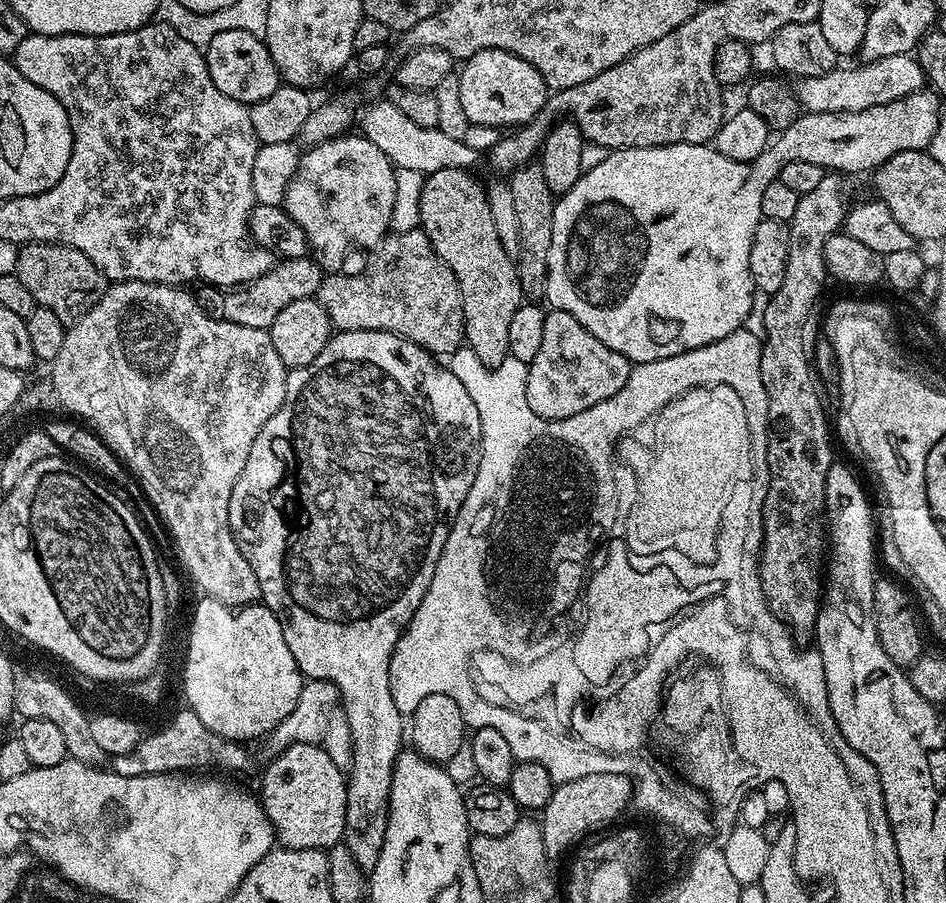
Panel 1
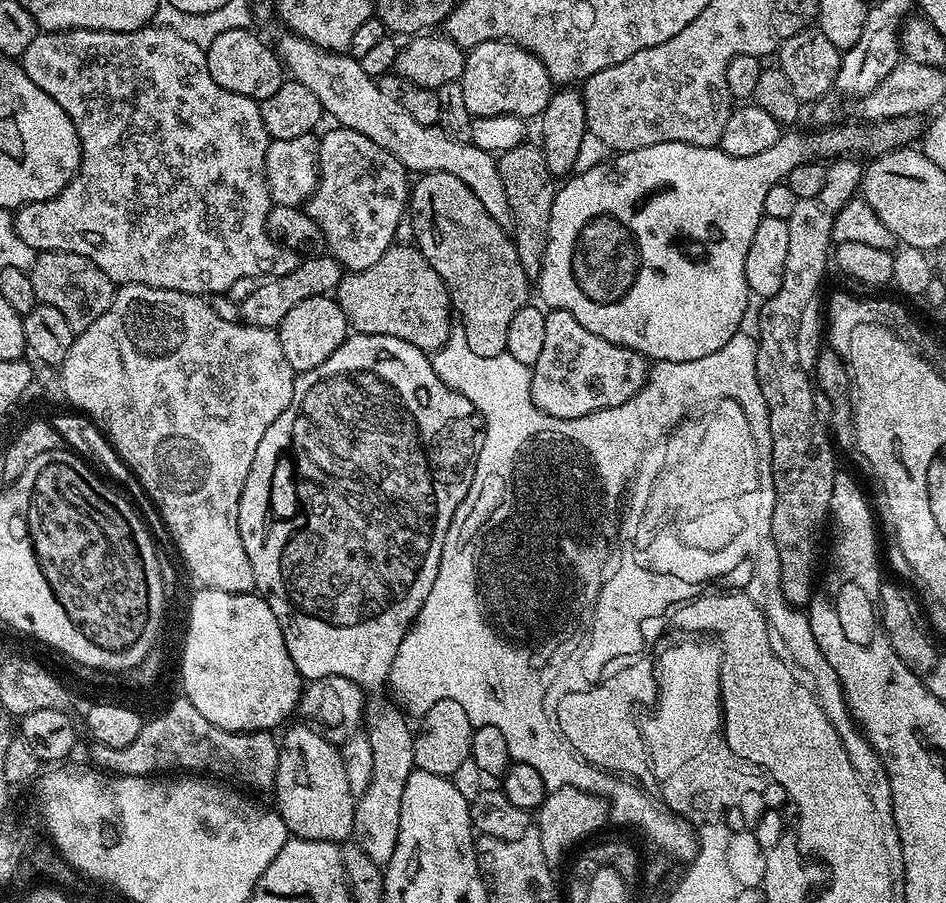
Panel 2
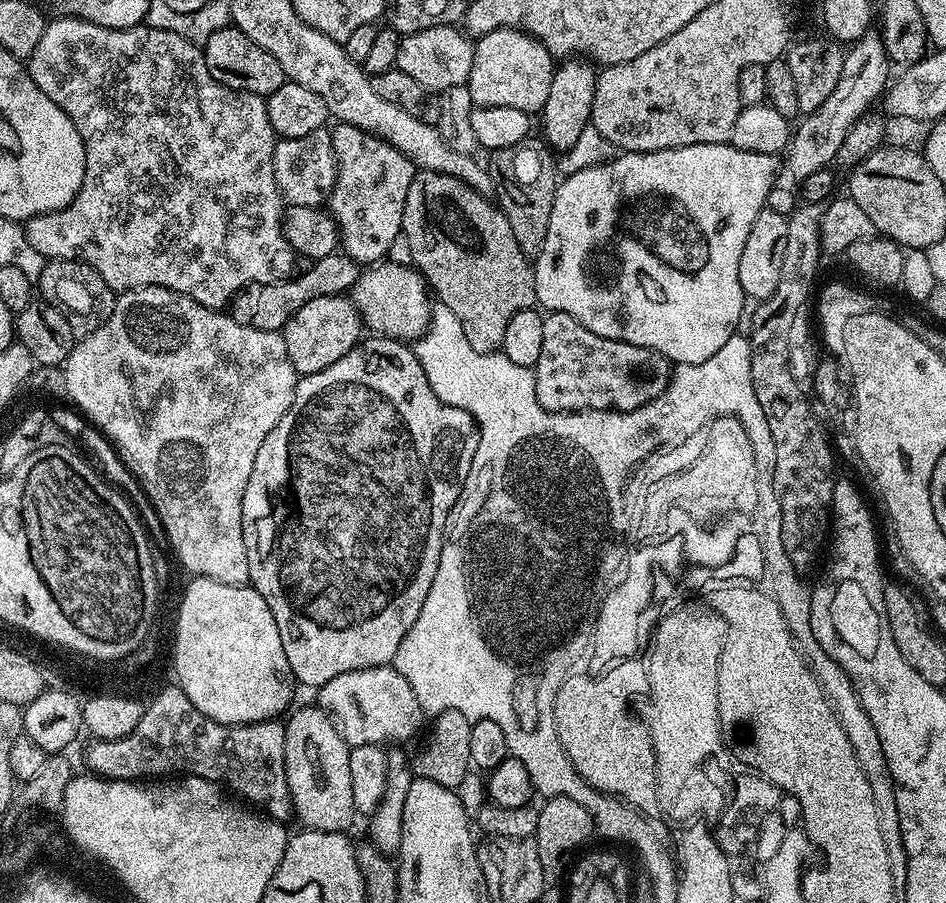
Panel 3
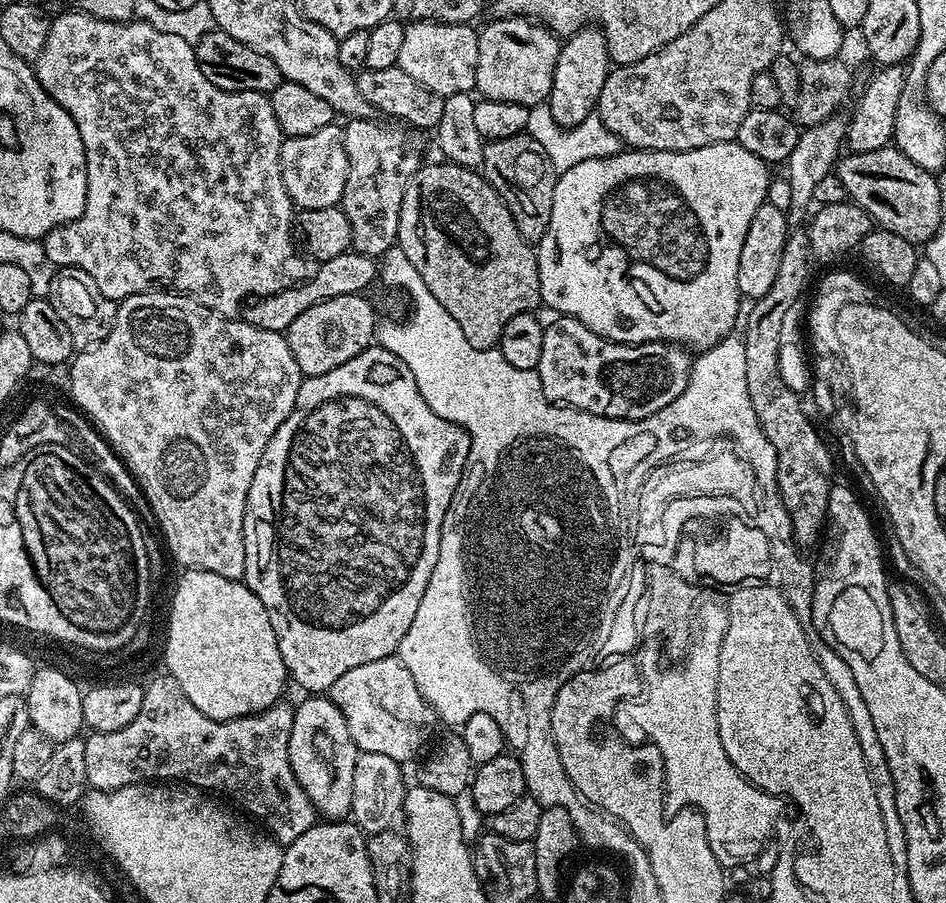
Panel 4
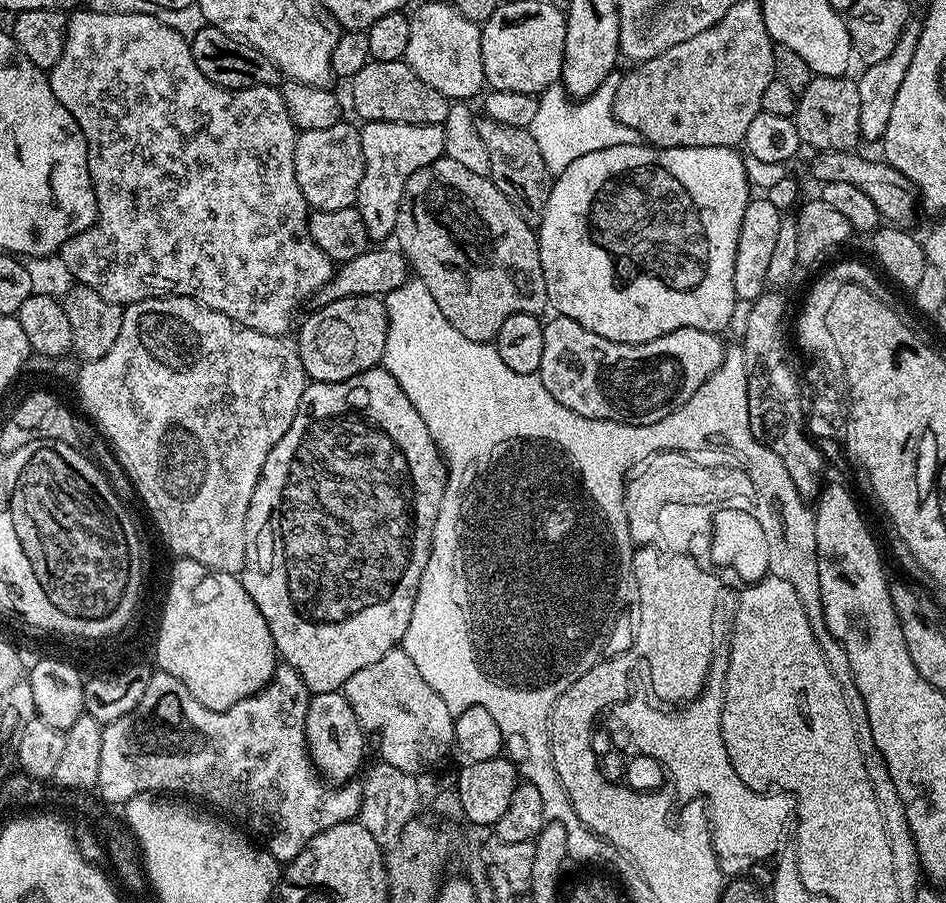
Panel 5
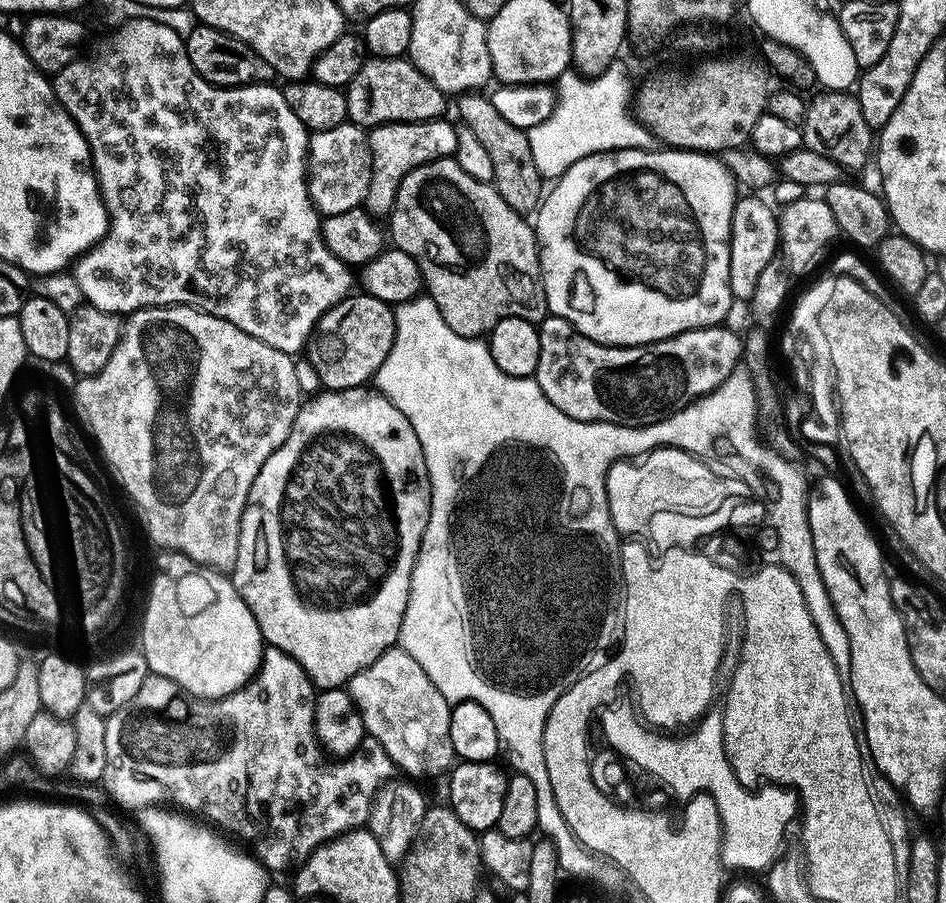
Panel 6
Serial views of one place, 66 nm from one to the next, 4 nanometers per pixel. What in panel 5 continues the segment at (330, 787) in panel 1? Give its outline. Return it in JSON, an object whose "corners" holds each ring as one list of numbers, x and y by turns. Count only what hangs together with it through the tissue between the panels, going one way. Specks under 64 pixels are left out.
{"corners":[[343,691,317,692,309,699,306,710,306,746,313,768,325,781,339,786,351,781,356,771,361,771,364,739,366,733]]}

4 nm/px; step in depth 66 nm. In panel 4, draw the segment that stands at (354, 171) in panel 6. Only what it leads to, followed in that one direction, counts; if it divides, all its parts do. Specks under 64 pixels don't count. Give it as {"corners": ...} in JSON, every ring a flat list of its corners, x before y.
{"corners":[[333,122,315,134,285,137,280,165,287,193,297,209,338,206,343,201,346,178,349,176,343,127]]}

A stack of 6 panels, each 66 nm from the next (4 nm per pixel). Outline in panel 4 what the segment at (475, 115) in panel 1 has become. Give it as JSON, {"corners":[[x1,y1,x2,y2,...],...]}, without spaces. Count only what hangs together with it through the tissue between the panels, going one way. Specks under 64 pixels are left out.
{"corners":[[501,16,489,21,478,32,475,91,480,92,483,99,514,102,527,109,545,103,554,82,554,66,558,62,561,37,527,16]]}

